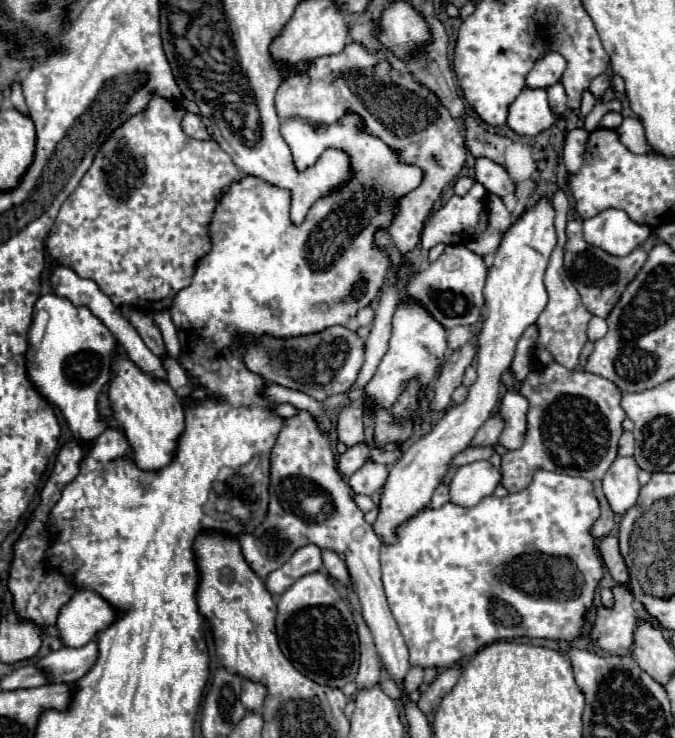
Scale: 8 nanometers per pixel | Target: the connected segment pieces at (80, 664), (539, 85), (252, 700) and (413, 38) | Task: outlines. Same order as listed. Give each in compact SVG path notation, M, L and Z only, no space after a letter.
M90 641L80 649L62 647L54 651L42 661L38 661L38 667L44 669L54 683L74 683L94 667L96 659L98 659L98 643Z
M546 53L542 59L536 61L534 69L526 77L526 87L532 89L548 89L556 85L566 69L566 61L558 53Z
M246 681L242 683L242 703L248 711L260 711L262 705L264 705L264 699L266 699L266 687L262 683L256 683L256 681Z
M392 1L390 7L382 13L382 19L380 19L380 41L390 47L394 51L396 57L410 57L414 53L416 47L424 45L430 41L430 31L428 31L428 25L424 23L424 19L420 17L420 13L406 1Z

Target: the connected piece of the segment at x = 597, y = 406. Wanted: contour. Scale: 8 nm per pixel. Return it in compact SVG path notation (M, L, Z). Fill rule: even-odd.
M552 361L548 367L530 371L520 383L518 391L530 401L528 431L520 449L502 455L502 485L510 493L524 491L538 469L584 477L594 485L594 495L602 507L602 515L594 523L592 535L596 539L606 537L614 527L614 511L608 507L608 501L602 493L602 477L618 455L616 449L622 435L620 423L626 417L624 409L620 407L620 389L600 375L570 371Z

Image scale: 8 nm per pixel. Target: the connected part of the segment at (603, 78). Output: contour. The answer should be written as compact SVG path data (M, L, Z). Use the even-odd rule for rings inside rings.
M598 75L598 77L592 79L592 83L590 83L590 91L592 91L594 97L600 97L608 87L610 87L610 77L608 77L608 75Z

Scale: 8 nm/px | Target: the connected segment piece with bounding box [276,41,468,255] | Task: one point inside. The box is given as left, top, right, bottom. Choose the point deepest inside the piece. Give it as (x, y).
(400, 111)

